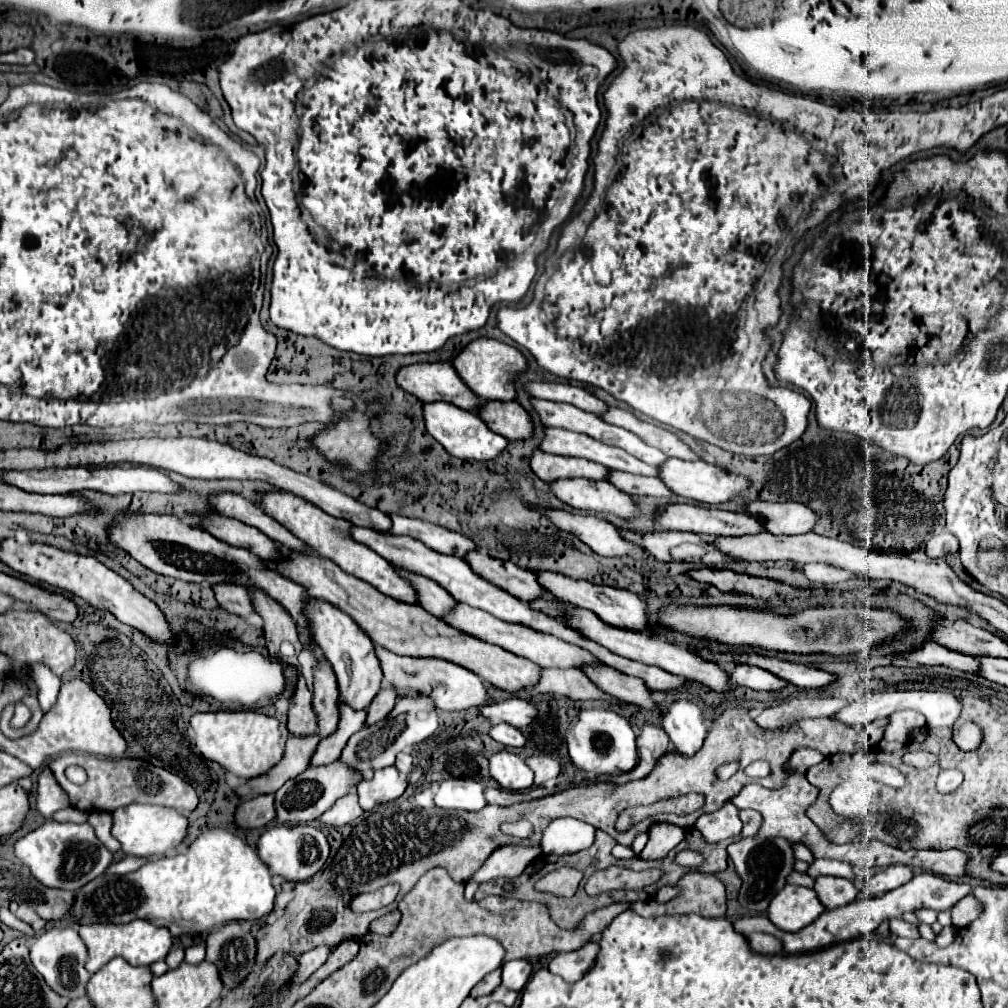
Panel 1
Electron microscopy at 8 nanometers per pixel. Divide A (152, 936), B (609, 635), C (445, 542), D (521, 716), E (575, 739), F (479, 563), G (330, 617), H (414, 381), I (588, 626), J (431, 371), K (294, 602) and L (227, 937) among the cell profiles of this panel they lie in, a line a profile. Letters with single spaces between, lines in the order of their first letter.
A
B I
C
D
E
F
G
H J
K
L

